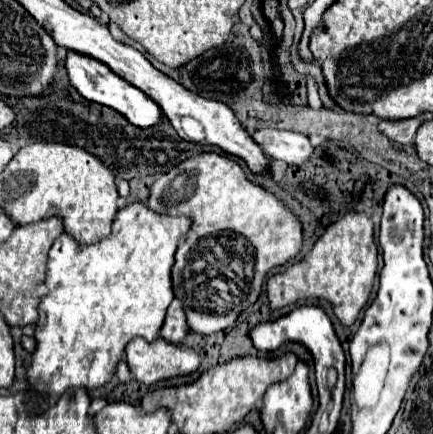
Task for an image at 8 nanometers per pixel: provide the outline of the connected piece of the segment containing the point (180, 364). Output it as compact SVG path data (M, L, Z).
M141 337L131 339L125 349L125 361L133 377L145 385L153 385L175 375L193 373L201 363L197 351L191 347L173 345L163 337L151 343Z

